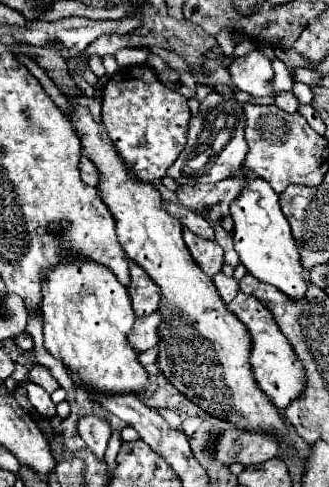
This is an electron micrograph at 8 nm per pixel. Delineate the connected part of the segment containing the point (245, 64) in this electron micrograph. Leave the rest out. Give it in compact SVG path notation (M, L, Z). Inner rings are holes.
M251 51L249 55L237 57L229 65L229 75L235 87L251 95L271 95L273 93L273 67L271 61L261 51Z

